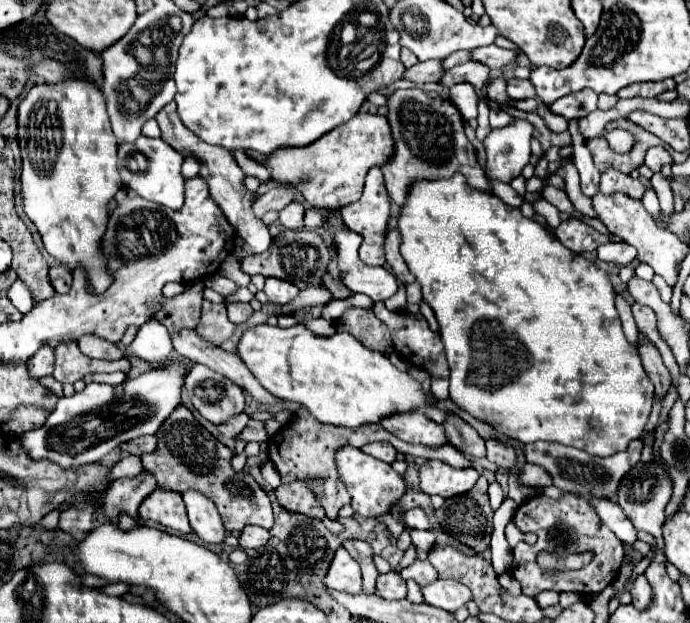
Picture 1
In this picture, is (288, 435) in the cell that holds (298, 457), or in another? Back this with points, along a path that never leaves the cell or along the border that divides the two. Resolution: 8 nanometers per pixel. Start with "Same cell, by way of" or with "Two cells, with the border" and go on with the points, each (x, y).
Same cell, by way of (295, 459)

